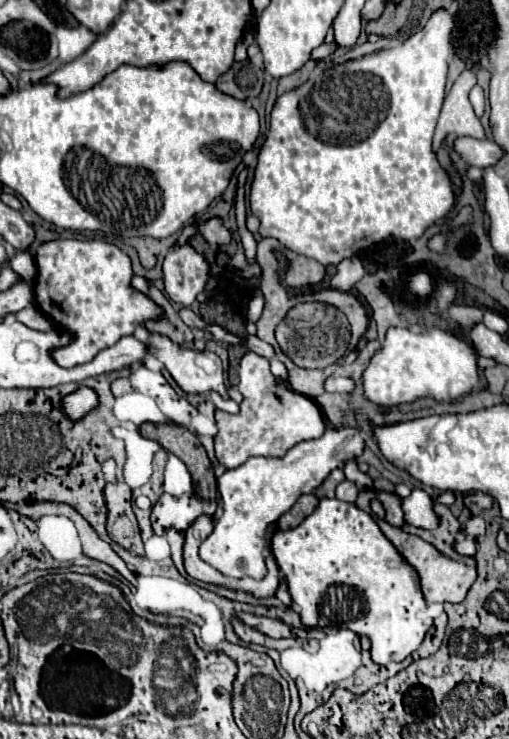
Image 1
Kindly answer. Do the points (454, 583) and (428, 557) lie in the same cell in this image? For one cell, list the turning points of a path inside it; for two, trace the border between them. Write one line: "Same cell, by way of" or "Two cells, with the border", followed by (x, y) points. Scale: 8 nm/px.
Same cell, by way of (438, 573)

